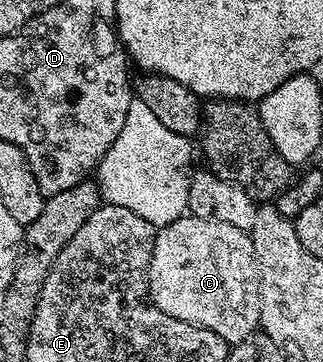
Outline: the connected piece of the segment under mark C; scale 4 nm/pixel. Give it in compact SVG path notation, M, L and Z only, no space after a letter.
M189 214L165 224L154 237L148 296L164 314L220 334L227 346L240 343L260 328L260 282L250 233Z

